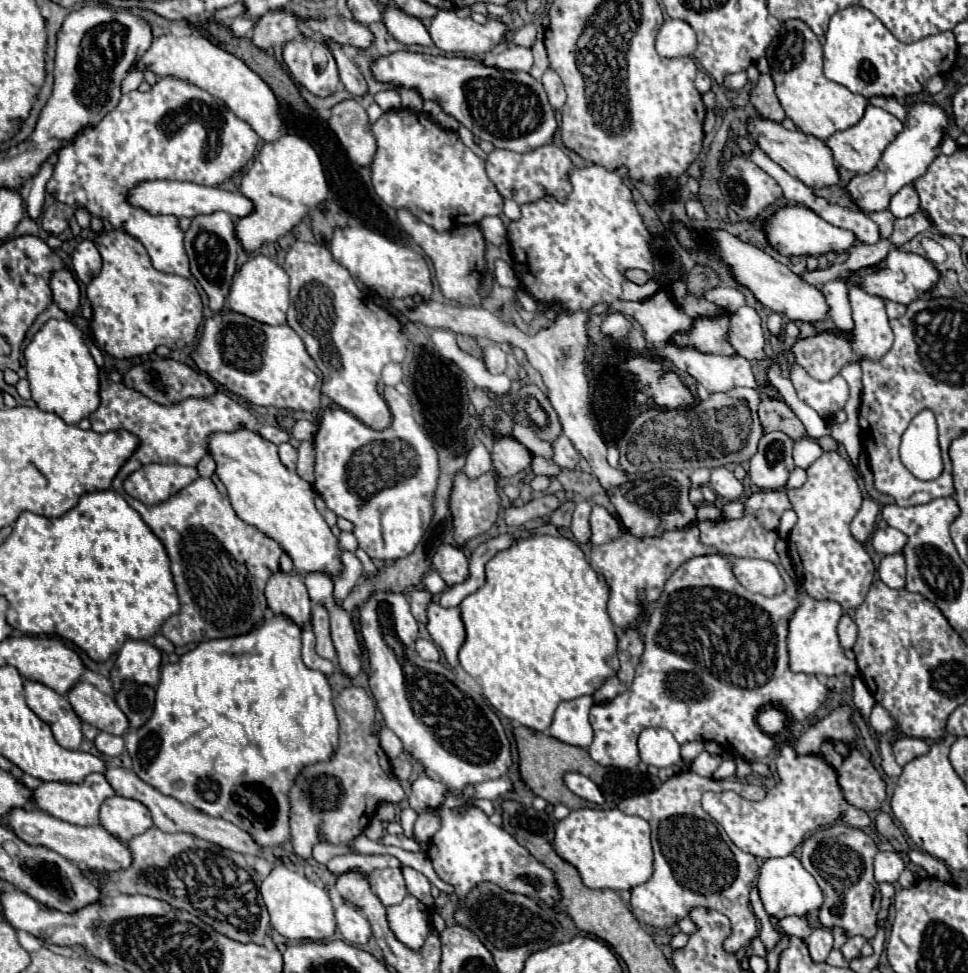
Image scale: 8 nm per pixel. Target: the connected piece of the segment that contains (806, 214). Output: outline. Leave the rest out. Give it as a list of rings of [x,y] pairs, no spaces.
[[[798,205],[782,207],[776,215],[772,215],[772,219],[766,227],[766,233],[768,233],[770,245],[782,255],[800,255],[800,257],[814,255],[814,257],[820,257],[820,255],[826,255],[826,253],[842,253],[842,251],[850,249],[852,245],[858,245],[858,239],[852,231],[834,227],[834,225],[826,223],[822,217],[814,215],[814,211],[810,211],[806,207],[798,207]]]

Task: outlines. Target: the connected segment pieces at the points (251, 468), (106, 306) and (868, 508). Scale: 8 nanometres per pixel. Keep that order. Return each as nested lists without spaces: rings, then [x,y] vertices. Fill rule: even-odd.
[[[246,429],[236,433],[214,433],[210,435],[210,453],[218,465],[216,473],[228,489],[236,515],[260,533],[272,537],[290,555],[298,575],[318,571],[336,577],[336,573],[342,571],[338,539],[314,507],[310,483],[282,467],[274,443],[268,443],[258,433]]]
[[[104,231],[94,245],[102,255],[102,271],[86,287],[86,297],[92,305],[88,327],[102,351],[116,359],[130,359],[148,355],[158,345],[180,349],[196,339],[202,301],[190,279],[154,269],[142,243],[124,231]]]
[[[864,499],[860,511],[856,513],[856,517],[854,517],[852,525],[850,525],[852,535],[854,535],[854,539],[856,539],[858,543],[868,541],[868,537],[872,535],[872,531],[874,531],[874,527],[876,527],[876,517],[878,517],[878,513],[880,513],[878,503],[872,501],[872,499]]]

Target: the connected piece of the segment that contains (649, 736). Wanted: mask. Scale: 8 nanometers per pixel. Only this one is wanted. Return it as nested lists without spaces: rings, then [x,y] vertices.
[[[644,729],[638,737],[638,749],[646,765],[670,767],[680,761],[680,745],[666,729]]]

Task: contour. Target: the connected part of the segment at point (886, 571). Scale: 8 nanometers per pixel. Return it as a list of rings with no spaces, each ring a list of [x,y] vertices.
[[[886,555],[878,569],[880,579],[892,589],[904,589],[906,585],[906,561],[904,555]]]

